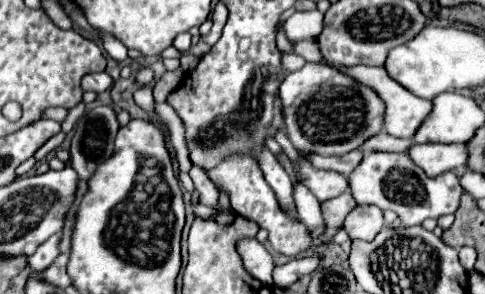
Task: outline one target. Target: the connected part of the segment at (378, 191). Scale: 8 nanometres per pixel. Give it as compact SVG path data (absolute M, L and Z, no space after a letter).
M370 152L370 154L366 154L362 158L362 162L348 174L348 184L350 184L352 196L358 204L374 204L382 210L392 210L404 220L404 226L416 226L416 224L422 224L426 218L440 218L444 214L454 214L458 210L460 196L462 196L462 188L460 188L458 176L454 172L444 172L436 178L428 178L426 172L420 166L412 164L412 158L402 152Z

